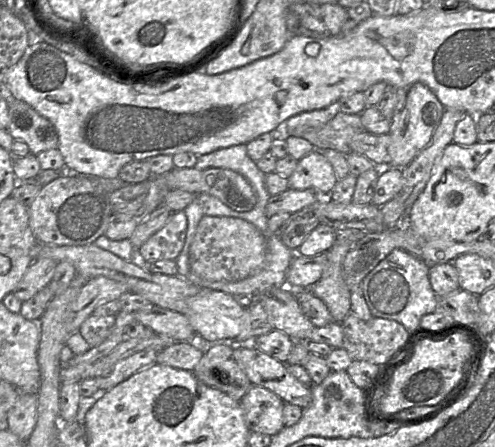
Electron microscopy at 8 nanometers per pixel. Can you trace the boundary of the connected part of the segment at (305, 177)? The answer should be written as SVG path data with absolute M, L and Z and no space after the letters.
M313 150L298 161L288 181L292 189L313 190L321 196L329 196L338 178L324 153Z

